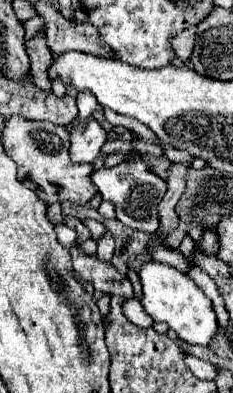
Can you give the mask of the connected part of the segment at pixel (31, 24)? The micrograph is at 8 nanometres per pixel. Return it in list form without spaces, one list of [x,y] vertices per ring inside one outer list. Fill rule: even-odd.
[[[34,16],[34,18],[26,20],[26,22],[24,22],[24,30],[26,30],[26,40],[32,38],[32,36],[36,36],[38,32],[44,30],[44,22],[42,22],[42,18]]]

